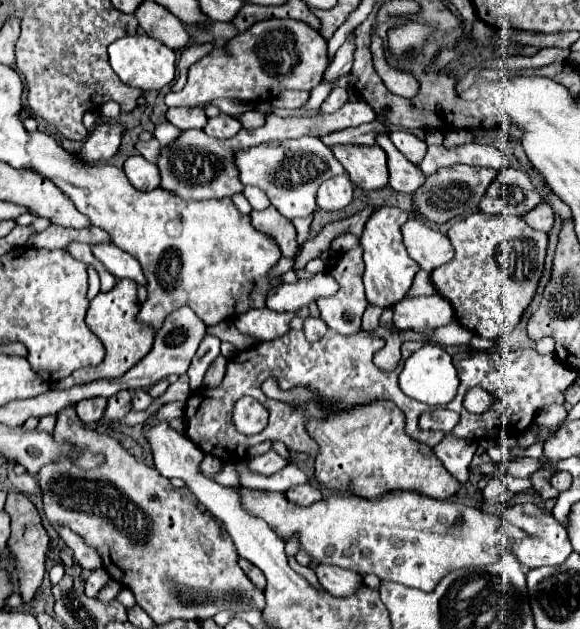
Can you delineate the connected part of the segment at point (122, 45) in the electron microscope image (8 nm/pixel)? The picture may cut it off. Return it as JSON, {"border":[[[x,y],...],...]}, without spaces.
{"border":[[[147,34],[125,36],[125,38],[119,38],[117,42],[113,42],[109,46],[109,62],[111,62],[111,68],[115,70],[115,74],[127,86],[135,86],[145,92],[161,90],[163,86],[169,86],[175,78],[175,52]]]}

